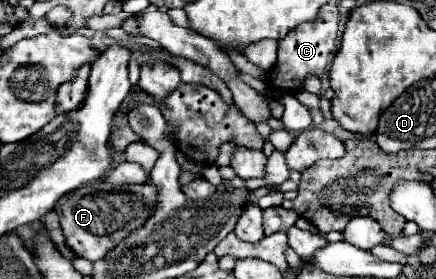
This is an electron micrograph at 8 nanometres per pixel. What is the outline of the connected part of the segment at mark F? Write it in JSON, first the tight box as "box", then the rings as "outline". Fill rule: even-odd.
{"box":[61,184,159,262],"outline":[[[91,184],[83,186],[65,196],[61,208],[61,228],[67,246],[81,258],[91,262],[103,260],[129,232],[143,226],[145,220],[155,212],[159,192],[153,184],[131,184],[131,186],[107,186]]]}

